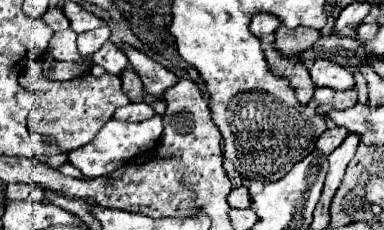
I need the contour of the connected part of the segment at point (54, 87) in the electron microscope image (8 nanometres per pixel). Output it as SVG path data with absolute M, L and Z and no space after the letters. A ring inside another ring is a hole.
M26 70L26 74L22 74L22 80L30 82L30 90L36 96L36 106L28 116L30 130L54 138L62 152L70 152L88 144L96 136L96 132L112 118L116 108L130 104L130 98L122 92L120 78L108 72L100 78L86 72L84 76L66 82L50 82L44 76L38 76L36 72L28 74Z

